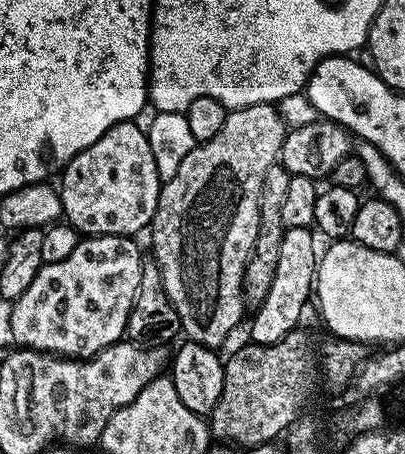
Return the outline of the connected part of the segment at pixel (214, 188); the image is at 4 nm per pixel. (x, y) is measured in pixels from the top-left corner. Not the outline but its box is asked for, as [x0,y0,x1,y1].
[151,104,287,350]

